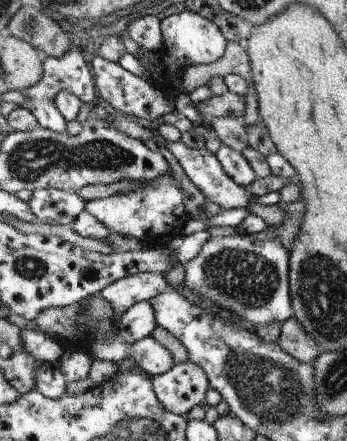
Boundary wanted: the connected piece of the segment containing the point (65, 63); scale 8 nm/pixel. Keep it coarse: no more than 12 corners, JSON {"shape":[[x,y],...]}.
{"shape":[[76,41],[44,57],[42,80],[22,91],[40,127],[67,130],[55,105],[62,90],[95,103],[87,56]]}

